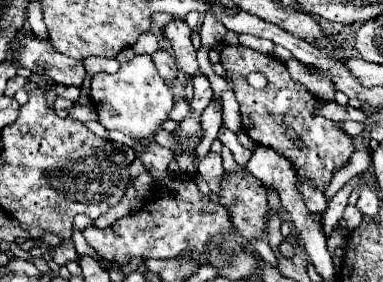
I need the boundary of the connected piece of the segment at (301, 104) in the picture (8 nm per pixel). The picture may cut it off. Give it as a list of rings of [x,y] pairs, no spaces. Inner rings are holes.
[[[214,45],[220,53],[220,63],[232,77],[236,101],[242,115],[242,131],[256,143],[272,147],[276,153],[286,157],[296,169],[298,179],[306,179],[320,191],[326,191],[332,173],[342,169],[354,153],[354,141],[348,137],[340,123],[330,121],[316,113],[316,97],[300,83],[296,83],[286,65],[274,55],[254,51],[244,45]],[[260,71],[266,75],[268,85],[264,89],[252,89],[246,81],[248,73]]]

